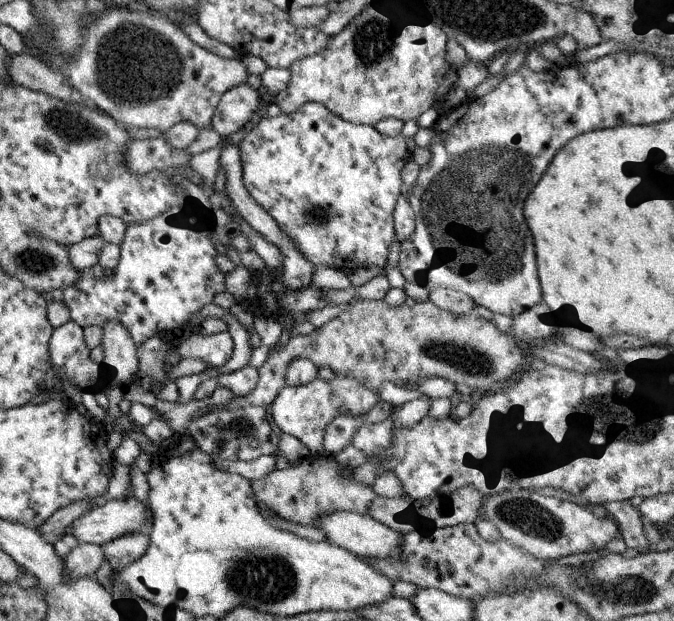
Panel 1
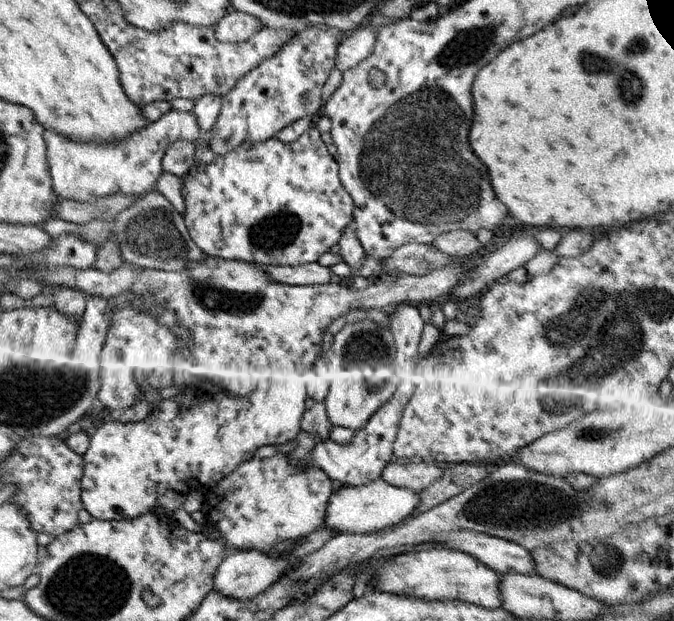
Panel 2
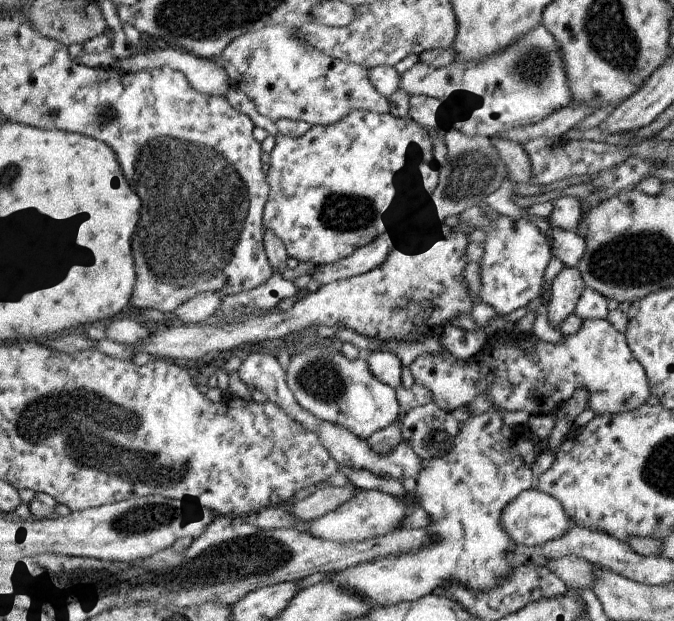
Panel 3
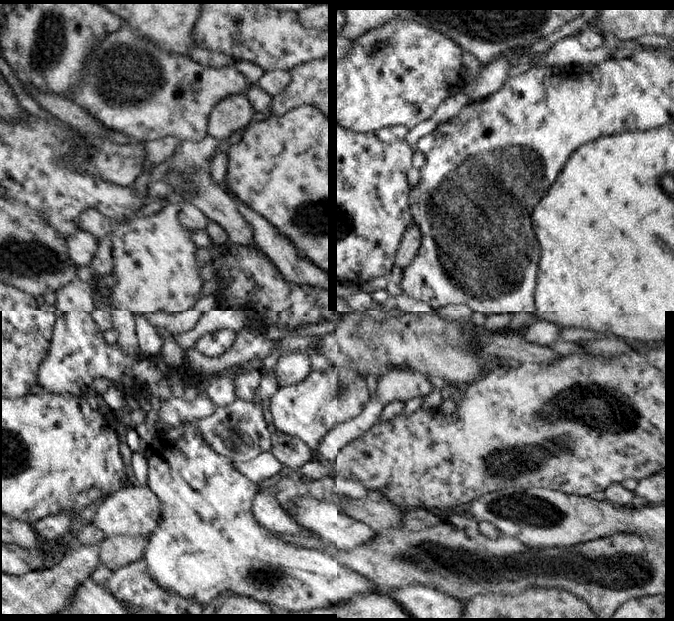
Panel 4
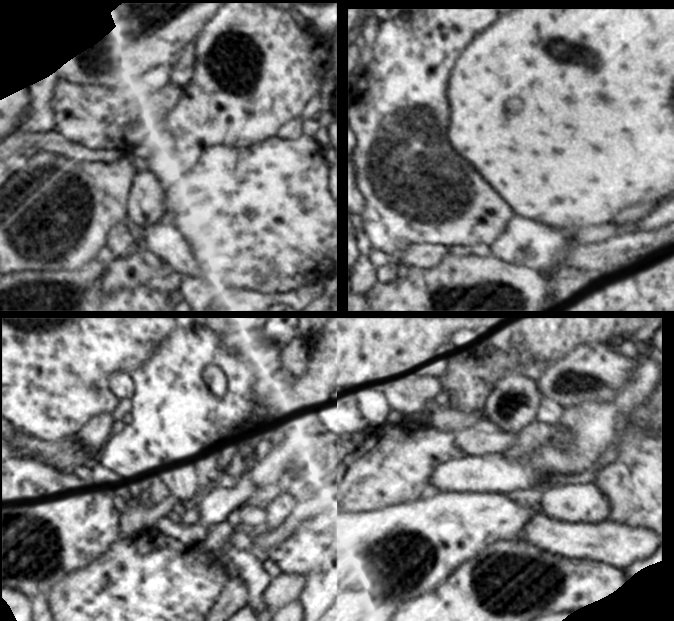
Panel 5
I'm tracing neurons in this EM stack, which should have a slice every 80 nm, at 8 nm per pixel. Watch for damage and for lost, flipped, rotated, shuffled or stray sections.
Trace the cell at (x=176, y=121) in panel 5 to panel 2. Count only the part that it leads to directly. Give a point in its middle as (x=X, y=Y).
(x=277, y=93)

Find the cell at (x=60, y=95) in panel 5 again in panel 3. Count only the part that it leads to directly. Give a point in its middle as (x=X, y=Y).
(x=384, y=32)

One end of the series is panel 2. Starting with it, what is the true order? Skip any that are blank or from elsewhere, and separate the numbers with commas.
2, 3, 4, 1, 5

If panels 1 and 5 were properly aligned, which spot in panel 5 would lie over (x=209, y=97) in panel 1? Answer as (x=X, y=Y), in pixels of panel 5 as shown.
(x=123, y=203)

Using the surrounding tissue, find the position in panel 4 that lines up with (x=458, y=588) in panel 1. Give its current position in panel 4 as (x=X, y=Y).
(x=460, y=583)

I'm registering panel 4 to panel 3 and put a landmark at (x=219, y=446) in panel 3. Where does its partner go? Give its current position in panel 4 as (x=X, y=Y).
(x=445, y=448)

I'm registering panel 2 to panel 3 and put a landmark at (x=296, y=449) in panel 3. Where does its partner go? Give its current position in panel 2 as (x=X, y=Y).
(x=427, y=417)

